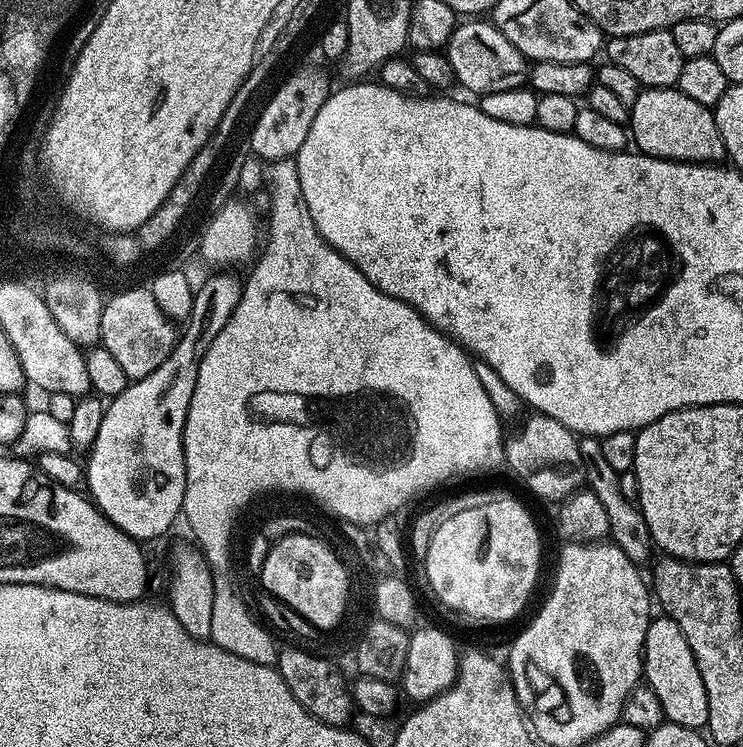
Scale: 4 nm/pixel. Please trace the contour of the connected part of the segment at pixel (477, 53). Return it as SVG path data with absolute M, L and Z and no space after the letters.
M476 18L459 23L444 50L451 69L454 70L457 83L474 93L474 96L514 89L518 86L519 80L516 79L526 72L524 55L498 31L491 21L482 21Z

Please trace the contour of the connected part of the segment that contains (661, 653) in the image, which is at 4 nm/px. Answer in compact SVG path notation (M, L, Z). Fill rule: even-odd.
M660 614L660 617L655 620L655 618L649 619L647 621L646 627L644 629L644 638L642 641L642 672L644 668L644 676L648 681L646 681L647 687L651 689L653 695L656 696L657 703L660 704L662 710L664 711L665 717L671 723L682 726L683 728L695 728L697 730L703 729L708 722L708 699L706 698L706 686L702 682L702 674L698 670L698 662L694 658L694 654L690 650L690 646L686 642L686 638L682 634L682 630L678 626L678 622L674 622L667 616L667 614Z

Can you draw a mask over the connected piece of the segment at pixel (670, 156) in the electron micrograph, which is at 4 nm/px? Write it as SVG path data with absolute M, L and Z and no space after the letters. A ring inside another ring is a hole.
M676 86L644 88L639 92L630 106L630 136L633 141L636 139L635 147L643 155L657 156L659 160L707 164L723 161L726 156L713 109L694 102Z

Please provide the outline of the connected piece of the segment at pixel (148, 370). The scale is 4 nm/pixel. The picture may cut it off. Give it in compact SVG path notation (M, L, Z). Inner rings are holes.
M151 287L128 288L103 301L99 343L114 356L114 362L118 362L129 381L138 381L158 370L171 354L178 339L177 329L175 332L172 326L173 321L154 300Z

